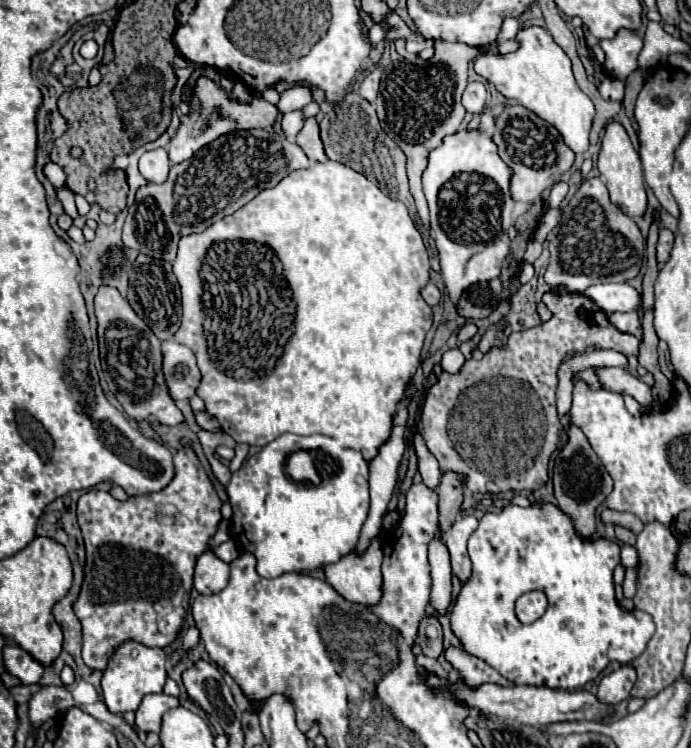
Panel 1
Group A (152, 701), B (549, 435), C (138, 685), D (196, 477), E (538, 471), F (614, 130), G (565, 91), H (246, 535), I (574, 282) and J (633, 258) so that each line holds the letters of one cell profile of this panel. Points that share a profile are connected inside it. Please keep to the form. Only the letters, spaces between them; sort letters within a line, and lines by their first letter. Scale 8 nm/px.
A
B E
C
D
F
G
H
I J

